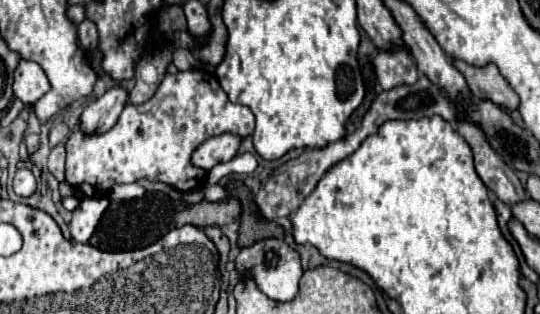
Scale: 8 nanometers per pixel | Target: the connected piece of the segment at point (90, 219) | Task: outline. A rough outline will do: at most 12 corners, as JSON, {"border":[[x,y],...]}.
{"border":[[82,198],[68,224],[74,242],[90,240],[108,198]]}

